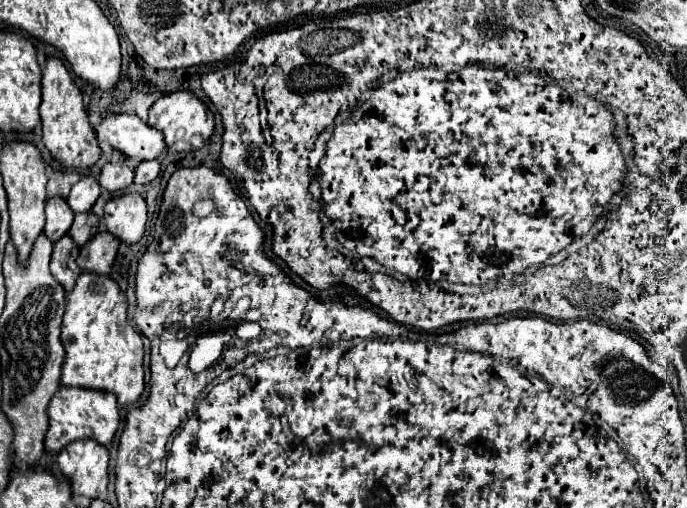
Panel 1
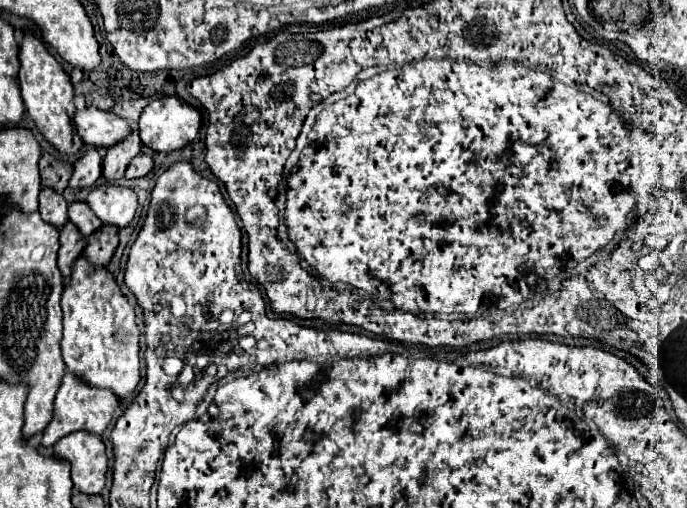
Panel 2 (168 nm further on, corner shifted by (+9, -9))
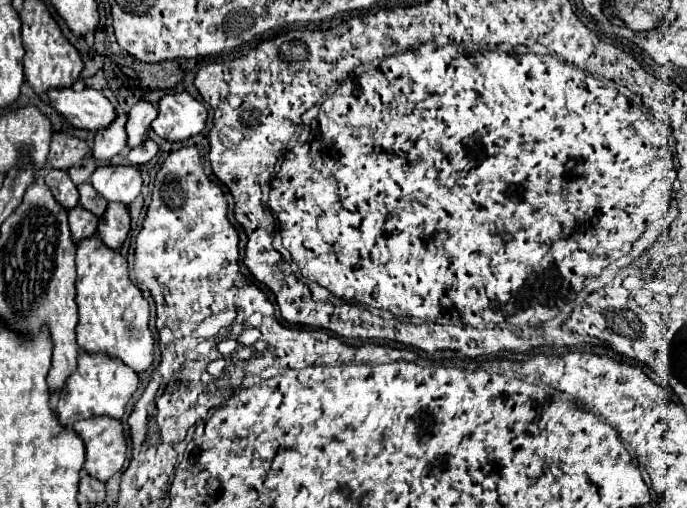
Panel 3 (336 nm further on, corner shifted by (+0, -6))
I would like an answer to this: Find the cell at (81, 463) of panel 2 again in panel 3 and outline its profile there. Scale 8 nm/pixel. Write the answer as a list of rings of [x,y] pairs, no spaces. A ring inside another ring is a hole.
[[[96,417],[74,423],[72,429],[86,445],[84,471],[90,477],[106,483],[122,469],[126,461],[126,439],[120,421]]]

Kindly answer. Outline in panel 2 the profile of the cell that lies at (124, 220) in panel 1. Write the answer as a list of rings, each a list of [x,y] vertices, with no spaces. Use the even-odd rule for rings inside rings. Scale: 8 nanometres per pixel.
[[[97,184],[87,196],[87,204],[103,224],[127,226],[137,210],[137,196],[131,188],[117,184]]]

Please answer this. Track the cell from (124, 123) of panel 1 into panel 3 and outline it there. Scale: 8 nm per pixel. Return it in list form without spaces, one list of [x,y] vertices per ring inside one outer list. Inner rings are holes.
[[[72,87],[50,91],[50,101],[52,107],[78,129],[102,131],[116,119],[112,103],[92,87],[84,91],[74,91]]]

